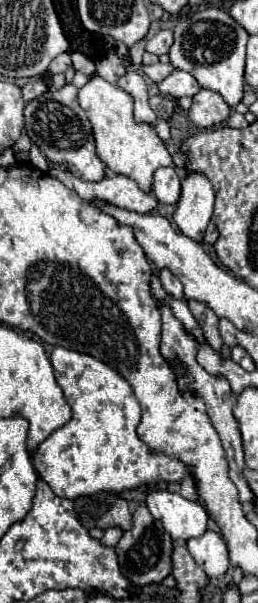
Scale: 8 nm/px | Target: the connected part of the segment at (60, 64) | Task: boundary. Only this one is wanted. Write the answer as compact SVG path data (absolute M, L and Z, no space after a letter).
M60 54L58 58L54 58L54 60L50 62L50 68L48 68L48 72L50 72L50 74L66 72L66 68L68 68L70 64L72 64L72 62L70 62L70 56L68 56L68 54Z

